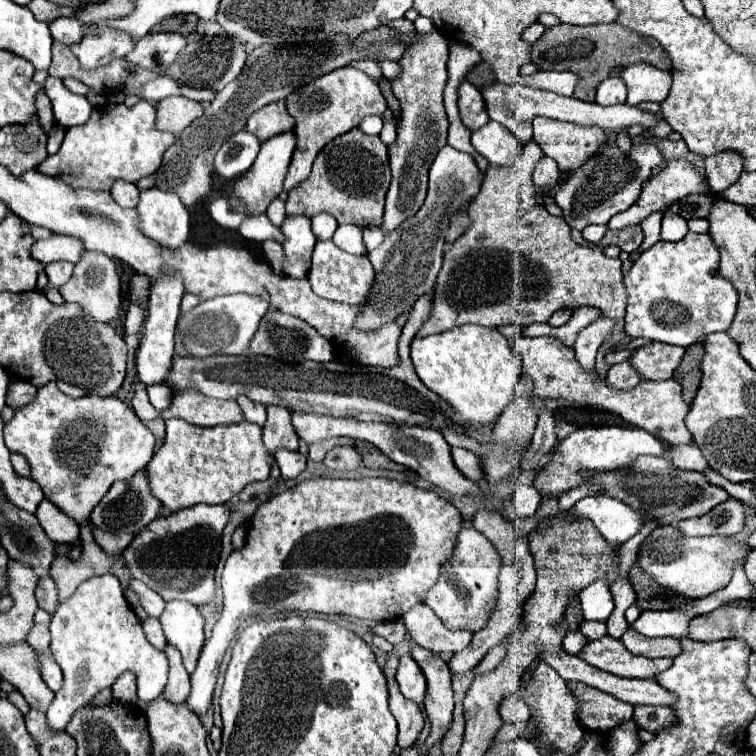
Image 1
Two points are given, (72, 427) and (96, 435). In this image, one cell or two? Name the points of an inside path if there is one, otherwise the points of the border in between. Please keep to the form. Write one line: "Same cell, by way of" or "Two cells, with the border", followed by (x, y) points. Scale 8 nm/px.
Same cell, by way of (84, 426)

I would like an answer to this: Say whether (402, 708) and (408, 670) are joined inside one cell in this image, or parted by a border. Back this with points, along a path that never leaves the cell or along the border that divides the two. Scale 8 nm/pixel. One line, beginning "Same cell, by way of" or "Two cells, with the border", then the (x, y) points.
Two cells, with the border (394, 680), (398, 683), (403, 696), (417, 703), (422, 708)

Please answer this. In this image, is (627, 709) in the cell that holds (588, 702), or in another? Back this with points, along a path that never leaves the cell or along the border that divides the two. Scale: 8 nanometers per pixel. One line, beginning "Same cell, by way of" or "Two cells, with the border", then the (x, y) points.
Same cell, by way of (607, 708)

